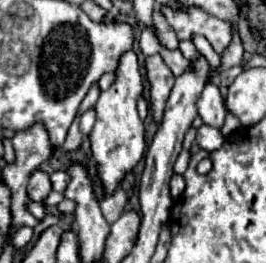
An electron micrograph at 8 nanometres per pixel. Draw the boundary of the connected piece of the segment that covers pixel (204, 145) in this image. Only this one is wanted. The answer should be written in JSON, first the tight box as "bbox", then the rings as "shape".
{"bbox":[196,125,224,153],"shape":[[[202,125],[202,127],[198,129],[196,143],[200,145],[200,149],[212,153],[212,151],[220,149],[220,145],[224,143],[224,137],[222,137],[222,133],[220,133],[218,129],[214,129],[214,127],[210,127],[210,125]]]}

